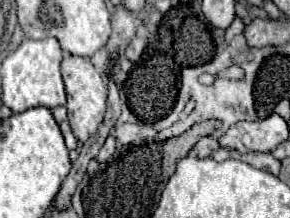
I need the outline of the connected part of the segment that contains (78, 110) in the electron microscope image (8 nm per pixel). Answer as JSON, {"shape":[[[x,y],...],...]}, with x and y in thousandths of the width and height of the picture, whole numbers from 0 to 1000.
{"shape":[[[224,248],[210,284],[224,422],[231,422],[231,505],[238,505],[238,569],[272,651],[297,651],[321,615],[331,615],[369,477],[372,394],[369,367],[355,367],[348,330],[314,294],[307,266],[245,257]]]}

